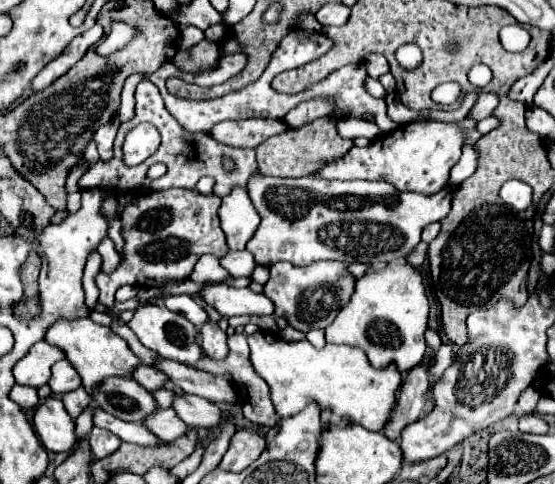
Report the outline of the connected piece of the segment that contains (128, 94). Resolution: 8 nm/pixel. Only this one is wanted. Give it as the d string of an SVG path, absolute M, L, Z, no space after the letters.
M130 76L128 80L126 80L126 84L124 84L124 90L122 90L122 106L120 106L120 110L118 110L118 120L120 122L126 122L126 120L130 120L132 116L134 116L134 88L136 88L136 84L142 80L144 76Z

